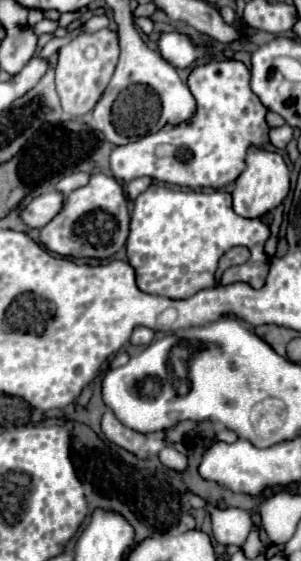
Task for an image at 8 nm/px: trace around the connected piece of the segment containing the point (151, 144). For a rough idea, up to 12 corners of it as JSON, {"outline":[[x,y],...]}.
{"outline":[[238,60],[194,66],[196,114],[116,146],[116,180],[226,188],[268,108]]}

